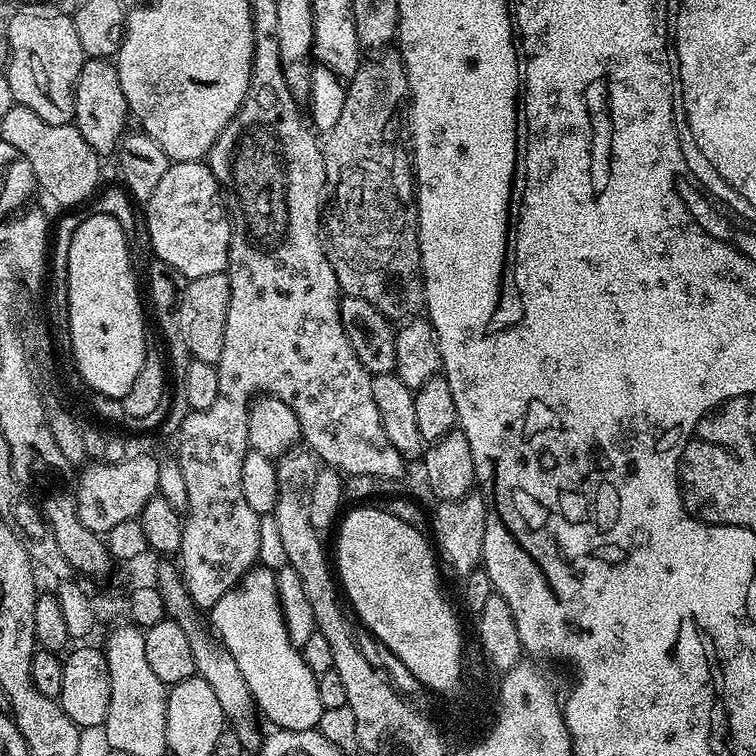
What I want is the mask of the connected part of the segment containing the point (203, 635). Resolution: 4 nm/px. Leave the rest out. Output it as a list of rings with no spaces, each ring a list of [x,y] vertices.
[[[160,562],[156,568],[156,580],[154,587],[162,594],[162,602],[166,602],[168,616],[182,626],[182,631],[186,633],[186,638],[190,642],[190,650],[194,650],[194,666],[196,675],[206,682],[210,682],[210,690],[214,690],[214,695],[218,698],[218,703],[222,706],[222,714],[225,721],[230,725],[230,730],[238,734],[238,742],[249,753],[259,753],[262,743],[262,731],[256,725],[258,712],[256,700],[250,694],[250,686],[246,686],[246,678],[242,678],[242,670],[238,670],[238,662],[234,662],[234,654],[226,650],[210,635],[209,629],[199,620],[196,604],[190,598],[190,594],[184,585],[184,579],[180,576],[180,569],[175,563]]]

